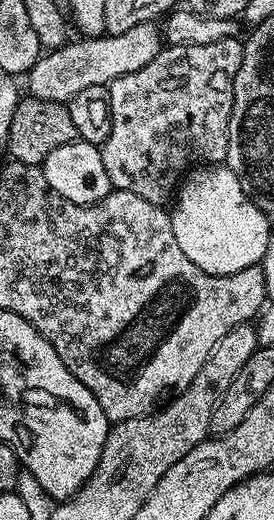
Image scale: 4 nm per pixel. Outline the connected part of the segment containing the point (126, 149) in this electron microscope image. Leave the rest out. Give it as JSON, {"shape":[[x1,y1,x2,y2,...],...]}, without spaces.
{"shape":[[239,36,227,37,218,43,202,43,201,45,168,45,161,48,160,54,146,67,141,67,138,71,130,71,130,75,122,75,114,79,108,86,110,91,110,111,112,112,112,122,110,123,110,139,100,146,102,163,106,166,106,175,110,175,110,183,113,189,122,191,134,191,134,195,146,199,155,205,164,205,173,200,182,178,193,167,203,165,218,165,228,160,228,124,232,114,232,104,234,103,234,79,238,75,238,67,242,67,242,55,244,54,244,41]]}

